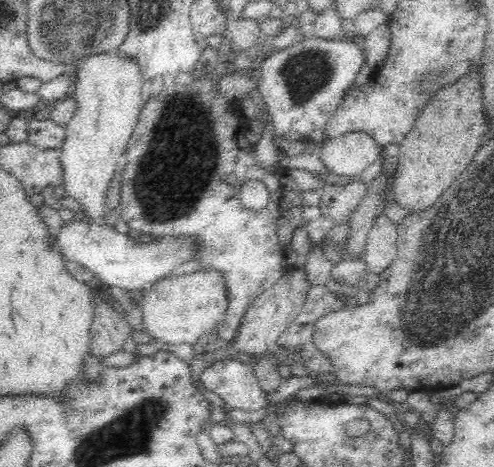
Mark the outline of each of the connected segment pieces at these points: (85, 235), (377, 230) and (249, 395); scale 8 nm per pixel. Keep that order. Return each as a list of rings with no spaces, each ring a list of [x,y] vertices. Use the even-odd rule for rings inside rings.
[[[79,217],[65,222],[64,227],[61,227],[56,235],[50,234],[49,240],[51,240],[53,248],[63,255],[64,260],[76,261],[92,272],[95,275],[96,284],[108,284],[109,287],[112,286],[126,291],[134,291],[135,289],[142,289],[145,285],[153,285],[169,272],[180,270],[182,266],[184,266],[184,272],[196,270],[199,266],[196,261],[193,261],[195,246],[193,246],[193,240],[189,240],[189,238],[160,238],[160,240],[151,240],[147,244],[139,244],[130,236],[119,234],[115,228],[103,223],[86,222]]]
[[[384,212],[377,215],[367,236],[366,250],[362,260],[366,263],[367,273],[380,275],[397,256],[398,224]]]
[[[216,362],[202,368],[201,382],[217,394],[230,411],[255,411],[266,406],[267,394],[260,388],[252,365]]]

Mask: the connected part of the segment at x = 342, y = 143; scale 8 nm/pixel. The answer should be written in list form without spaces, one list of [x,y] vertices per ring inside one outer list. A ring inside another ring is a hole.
[[[362,131],[327,139],[317,150],[318,158],[329,174],[352,178],[360,178],[364,170],[376,162],[380,152],[372,135]]]

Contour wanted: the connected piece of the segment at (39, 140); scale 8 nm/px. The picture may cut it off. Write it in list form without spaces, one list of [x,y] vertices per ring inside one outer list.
[[[26,117],[26,141],[38,148],[56,148],[64,144],[66,127],[56,124],[53,120],[32,119]]]

